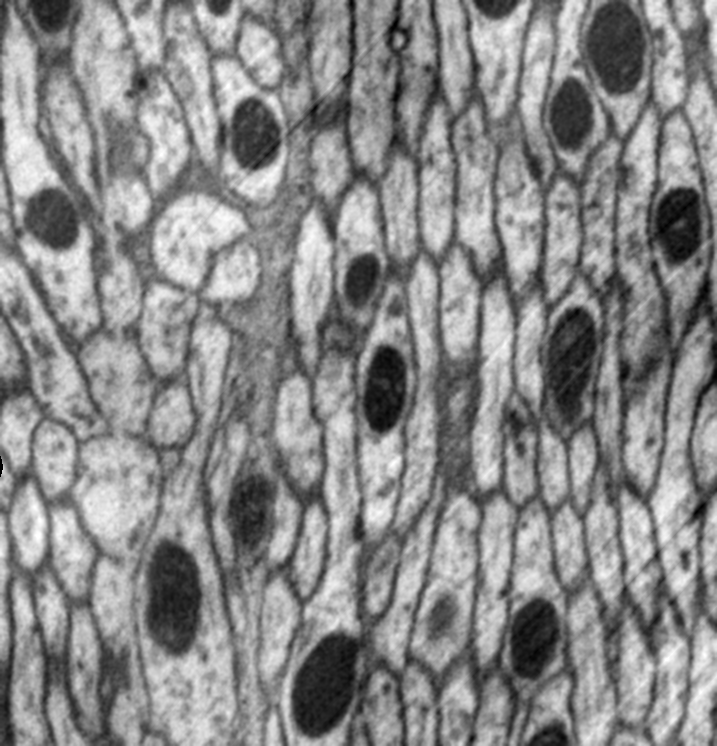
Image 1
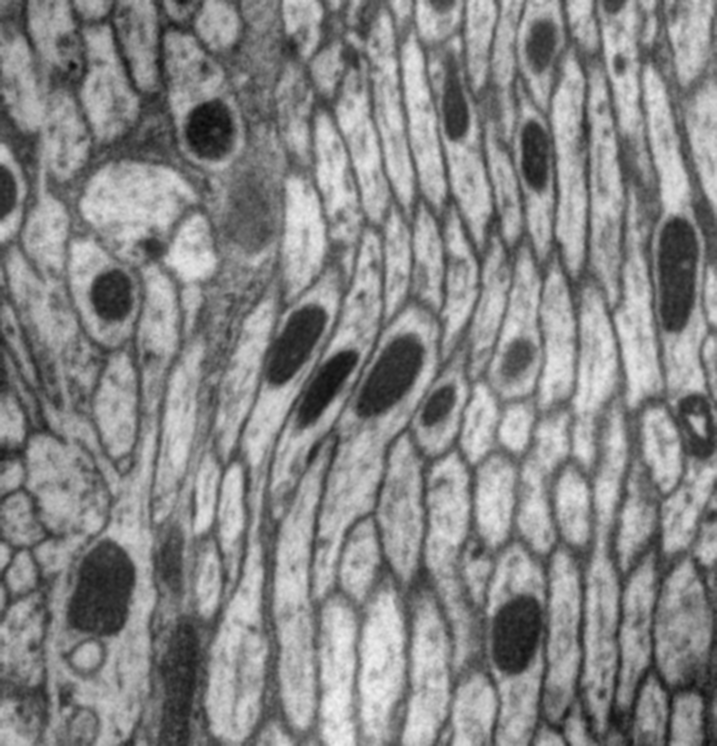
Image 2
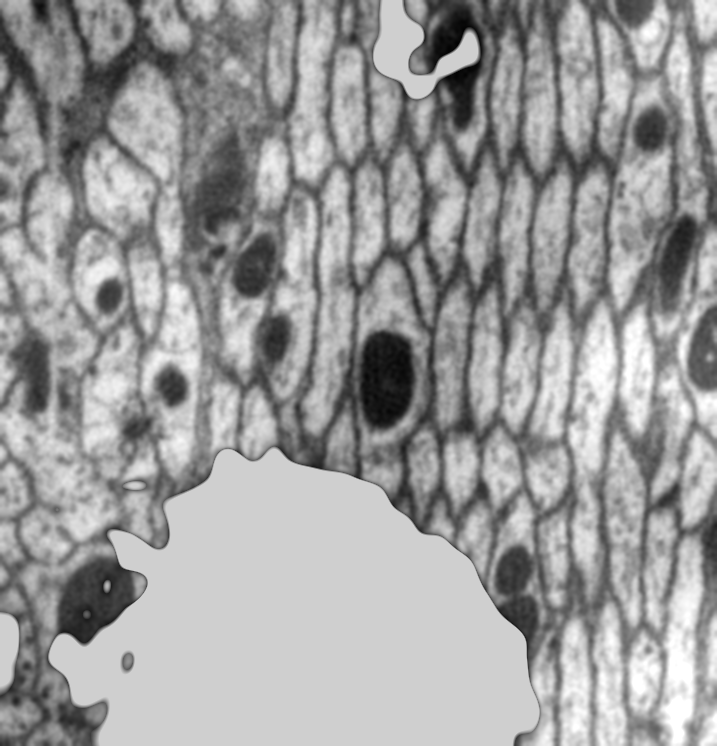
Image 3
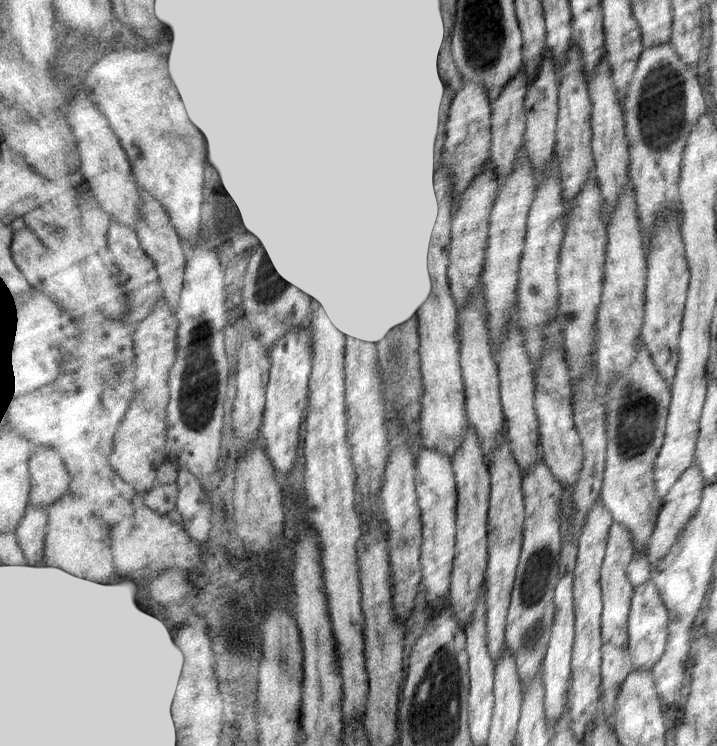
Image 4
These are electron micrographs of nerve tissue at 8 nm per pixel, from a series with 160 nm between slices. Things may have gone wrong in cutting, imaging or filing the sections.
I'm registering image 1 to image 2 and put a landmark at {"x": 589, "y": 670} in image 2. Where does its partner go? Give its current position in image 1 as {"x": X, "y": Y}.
{"x": 661, "y": 639}

